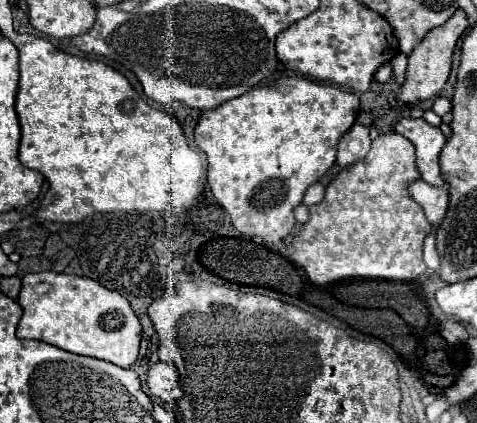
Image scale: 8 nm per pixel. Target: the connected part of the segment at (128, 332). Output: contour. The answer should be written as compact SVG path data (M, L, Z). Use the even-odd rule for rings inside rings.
M29 272L23 276L19 304L23 308L17 326L19 338L33 338L73 354L103 358L121 368L129 368L137 360L143 334L139 318L121 294L107 290L91 278L57 272ZM37 284L47 284L49 288L39 294L35 290Z

